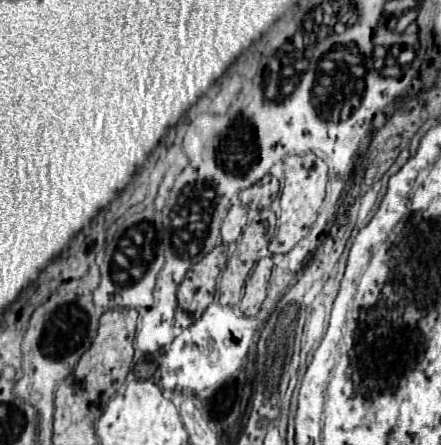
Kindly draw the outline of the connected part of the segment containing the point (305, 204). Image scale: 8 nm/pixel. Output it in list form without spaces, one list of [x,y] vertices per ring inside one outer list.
[[[304,154],[304,156],[288,156],[284,160],[284,188],[280,194],[280,224],[276,234],[270,240],[268,250],[272,254],[286,254],[292,250],[294,244],[298,244],[306,234],[308,228],[314,224],[318,216],[318,208],[324,200],[324,190],[328,182],[328,168],[326,164],[316,158],[314,154]]]

